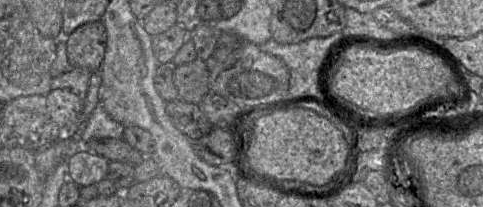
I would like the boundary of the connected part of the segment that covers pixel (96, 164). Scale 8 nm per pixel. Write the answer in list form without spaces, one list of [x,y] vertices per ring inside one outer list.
[[[81,147],[68,158],[68,179],[79,187],[97,184],[106,178],[109,160]]]

